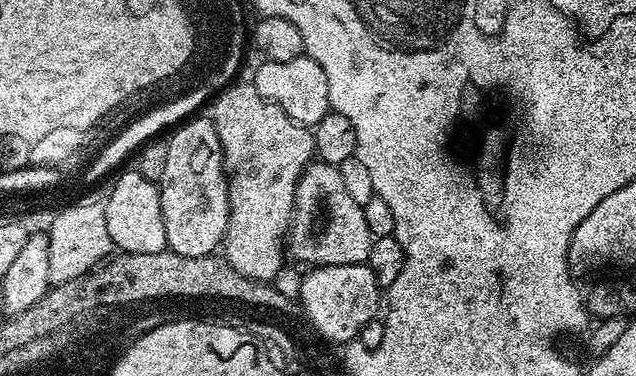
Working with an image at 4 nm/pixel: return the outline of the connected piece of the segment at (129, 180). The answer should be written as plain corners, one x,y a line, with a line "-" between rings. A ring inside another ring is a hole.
128,168
125,174
115,175
116,183
112,191
107,191
106,232
110,232
110,240
117,251
123,253
158,253
166,249
166,224
162,220
162,200
159,185
146,176
142,176
134,168

